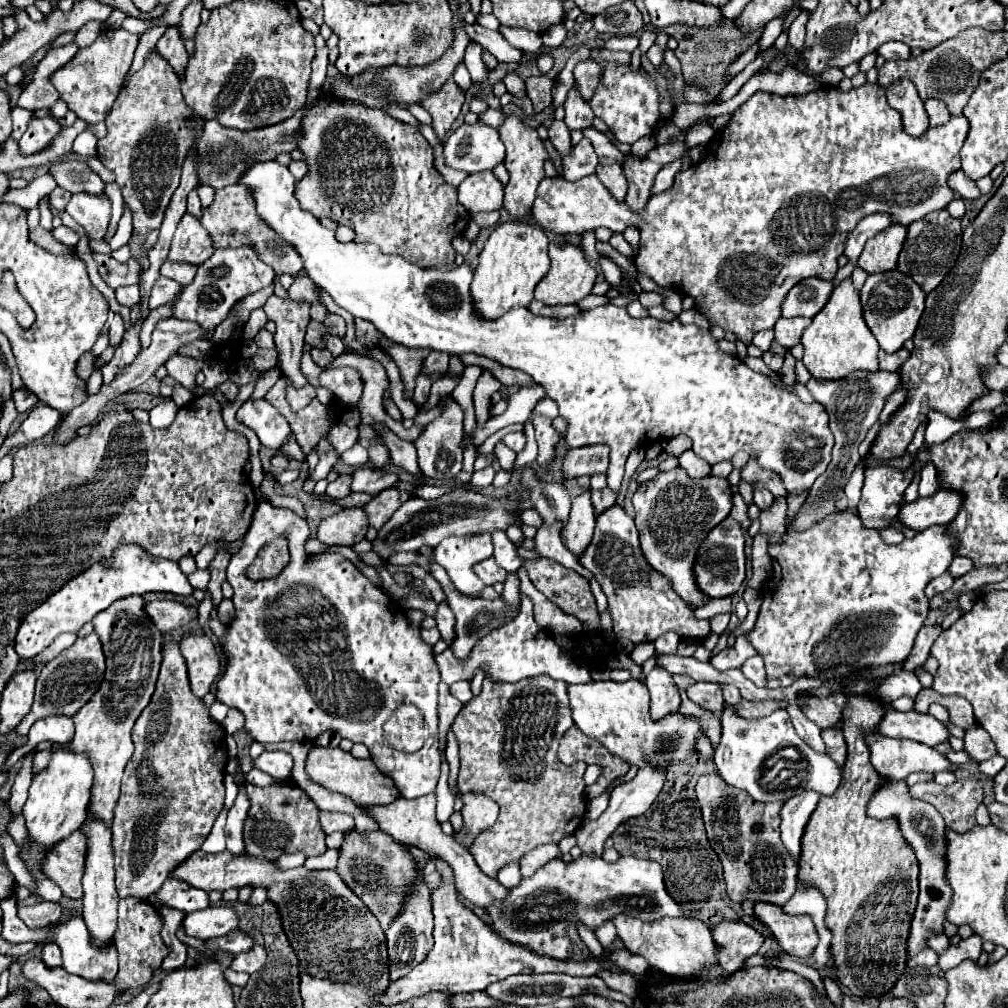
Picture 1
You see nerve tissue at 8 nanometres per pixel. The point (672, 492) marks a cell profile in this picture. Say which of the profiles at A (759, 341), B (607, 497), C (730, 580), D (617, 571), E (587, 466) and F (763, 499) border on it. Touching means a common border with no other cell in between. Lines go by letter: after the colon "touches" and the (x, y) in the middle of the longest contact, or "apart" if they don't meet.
A: apart
B: apart
C: touches (696, 555)
D: touches (656, 569)
E: apart
F: apart

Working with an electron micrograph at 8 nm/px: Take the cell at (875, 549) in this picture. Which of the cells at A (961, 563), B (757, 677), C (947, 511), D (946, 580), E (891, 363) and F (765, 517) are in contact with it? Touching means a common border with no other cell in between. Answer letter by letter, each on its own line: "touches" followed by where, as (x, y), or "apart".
A: touches (950, 563)
B: touches (764, 668)
C: touches (931, 526)
D: touches (929, 582)
E: apart
F: touches (780, 539)

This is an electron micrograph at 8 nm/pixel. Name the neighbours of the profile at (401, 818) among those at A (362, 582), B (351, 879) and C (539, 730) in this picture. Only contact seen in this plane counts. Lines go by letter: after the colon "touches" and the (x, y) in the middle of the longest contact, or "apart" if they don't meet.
A: touches (415, 798)
B: touches (393, 838)
C: touches (478, 865)

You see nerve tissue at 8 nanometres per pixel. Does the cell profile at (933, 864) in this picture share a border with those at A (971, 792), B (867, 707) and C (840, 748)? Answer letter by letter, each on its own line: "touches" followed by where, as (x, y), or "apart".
A: touches (930, 804)
B: touches (912, 850)
C: apart

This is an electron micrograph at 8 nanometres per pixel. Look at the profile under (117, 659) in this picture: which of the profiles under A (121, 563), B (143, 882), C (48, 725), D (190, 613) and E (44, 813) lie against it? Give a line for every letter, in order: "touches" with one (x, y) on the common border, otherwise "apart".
A: touches (115, 602)
B: touches (131, 734)
C: touches (73, 732)
D: touches (150, 618)
E: touches (92, 772)

